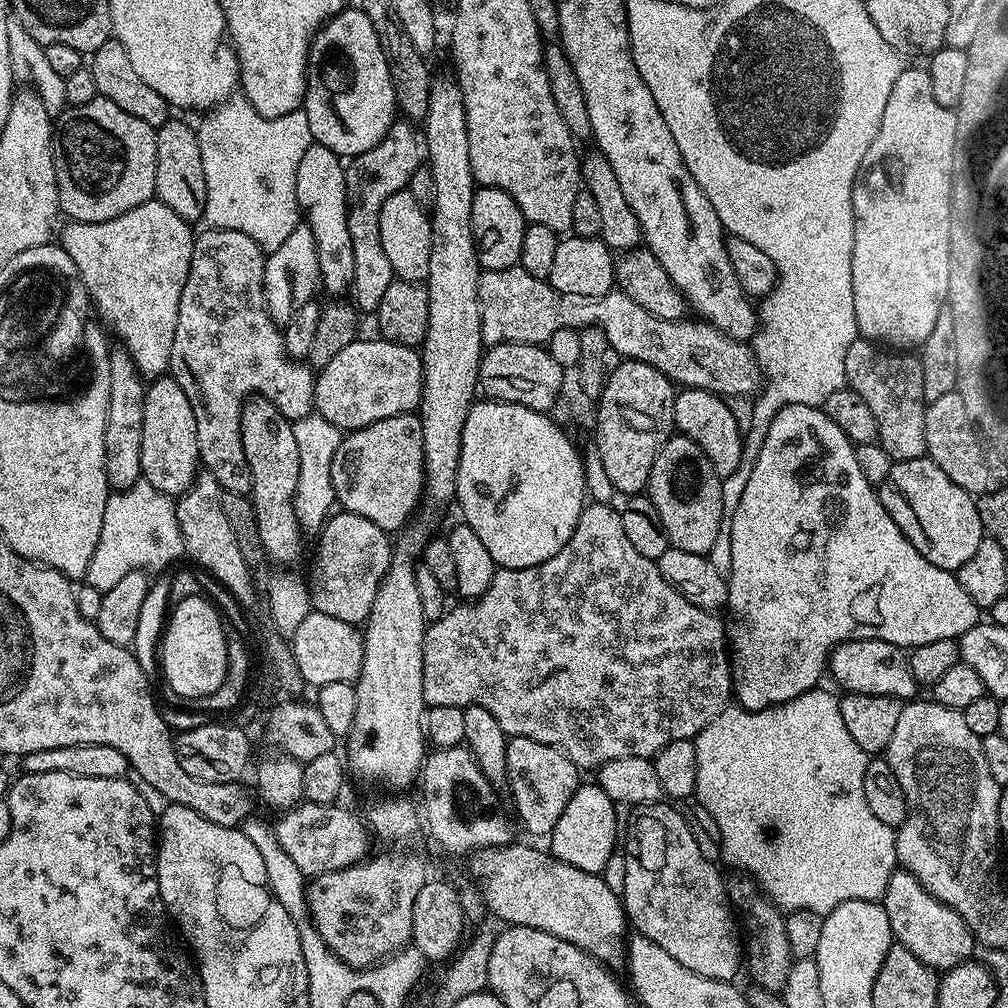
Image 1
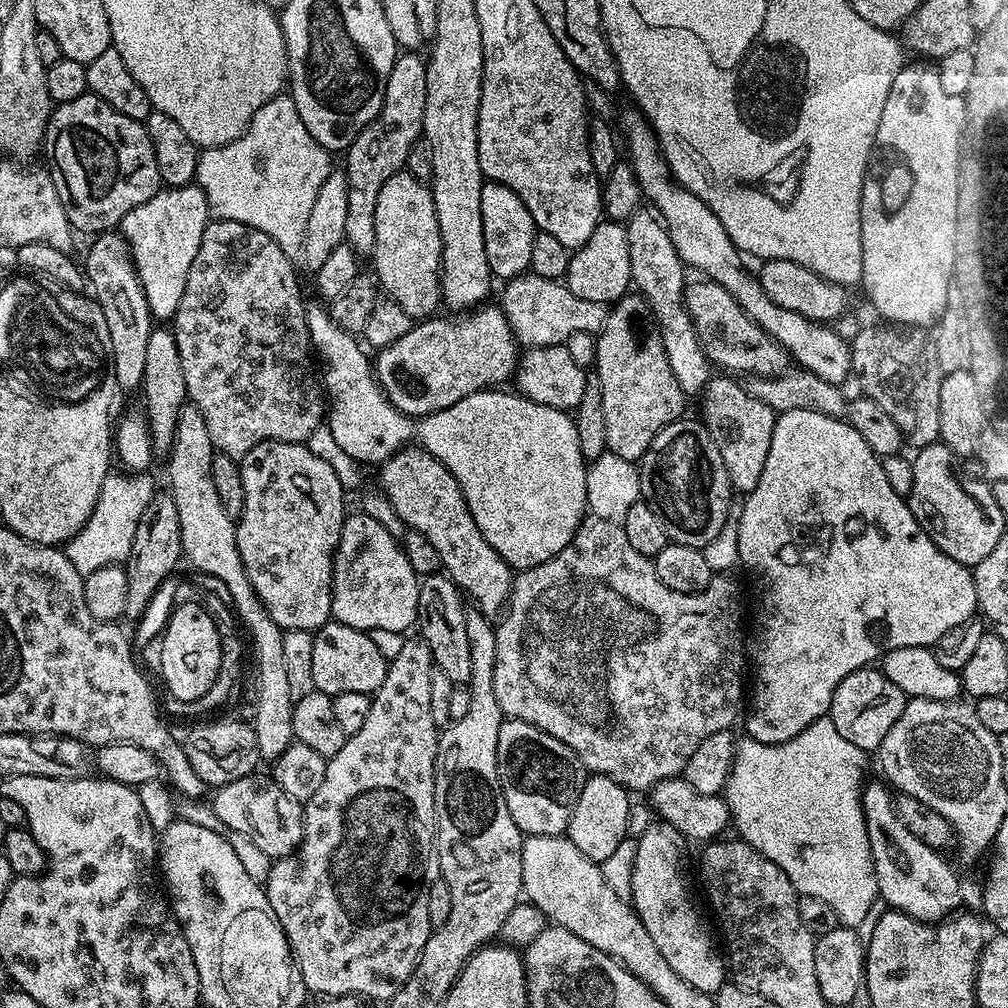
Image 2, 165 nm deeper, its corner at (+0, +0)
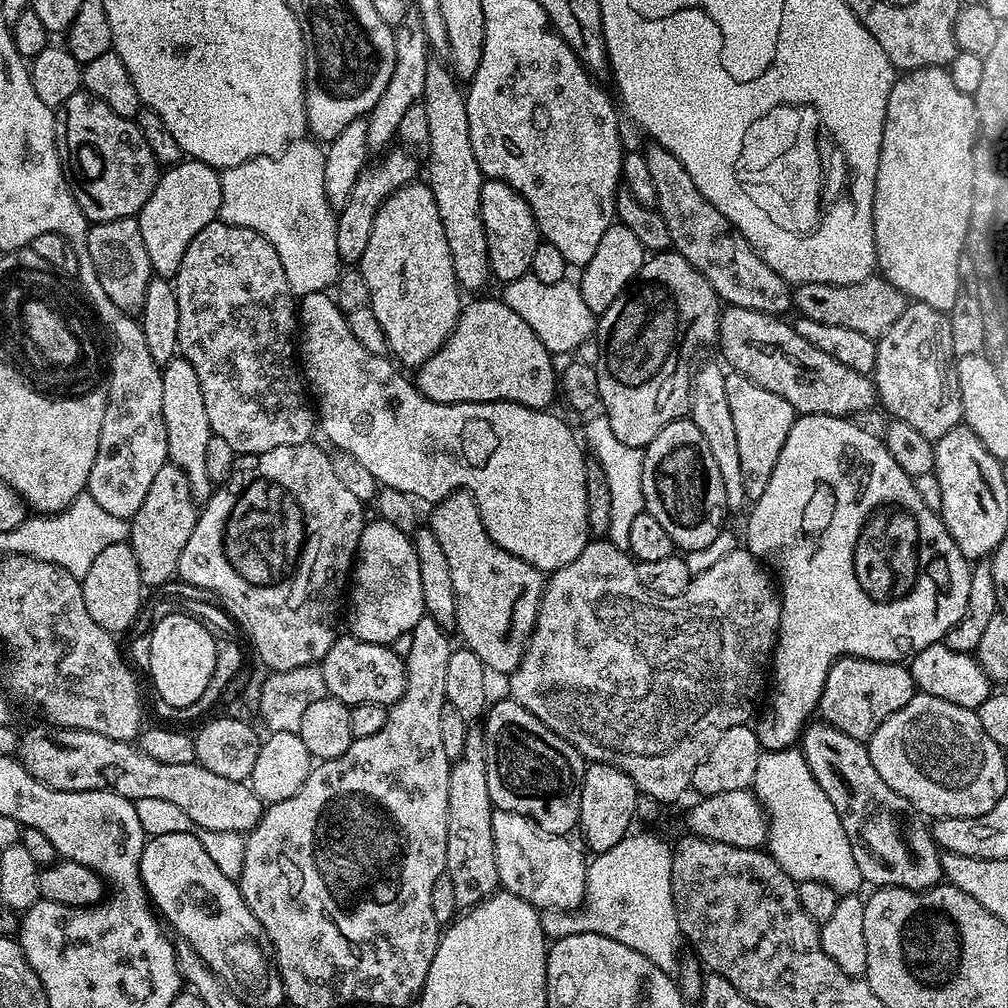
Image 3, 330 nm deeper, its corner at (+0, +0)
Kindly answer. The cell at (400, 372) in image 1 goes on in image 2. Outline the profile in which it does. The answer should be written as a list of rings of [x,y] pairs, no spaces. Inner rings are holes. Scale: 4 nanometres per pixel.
[[[477,306],[463,314],[433,315],[413,323],[412,329],[404,337],[398,338],[388,348],[379,349],[374,356],[374,371],[388,401],[403,412],[405,417],[423,418],[438,410],[446,410],[454,406],[462,398],[475,392],[495,389],[503,380],[511,381],[516,375],[518,345],[516,336],[510,330],[510,322],[506,322],[504,312],[498,306]]]

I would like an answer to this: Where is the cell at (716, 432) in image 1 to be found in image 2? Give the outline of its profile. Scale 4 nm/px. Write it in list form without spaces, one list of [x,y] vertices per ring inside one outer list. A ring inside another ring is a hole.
[[[716,374],[709,380],[702,393],[704,416],[702,422],[708,427],[722,462],[726,462],[726,474],[737,493],[747,494],[758,486],[758,477],[766,466],[766,454],[770,454],[770,438],[774,438],[777,413],[766,402],[754,398],[743,383],[734,381],[731,375]]]

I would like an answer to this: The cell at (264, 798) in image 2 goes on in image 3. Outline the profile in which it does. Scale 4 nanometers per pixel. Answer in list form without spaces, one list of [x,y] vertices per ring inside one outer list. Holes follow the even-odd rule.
[[[43,726],[25,731],[20,737],[20,765],[38,782],[63,792],[117,792],[130,801],[163,798],[174,802],[196,828],[247,834],[255,828],[266,807],[254,794],[251,783],[222,778],[198,763],[173,766],[154,762],[135,743],[106,738],[81,728]]]

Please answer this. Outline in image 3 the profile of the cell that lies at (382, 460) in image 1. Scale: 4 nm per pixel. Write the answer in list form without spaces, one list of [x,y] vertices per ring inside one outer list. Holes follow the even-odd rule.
[[[463,490],[451,492],[444,500],[435,505],[432,512],[430,527],[442,546],[443,553],[449,559],[451,581],[457,602],[457,618],[455,631],[460,631],[463,647],[469,648],[483,662],[485,669],[493,673],[511,674],[524,656],[524,648],[536,625],[540,600],[544,597],[546,583],[545,573],[539,572],[534,566],[522,562],[514,554],[502,550],[486,534],[486,526],[480,517],[480,511],[471,492]]]

